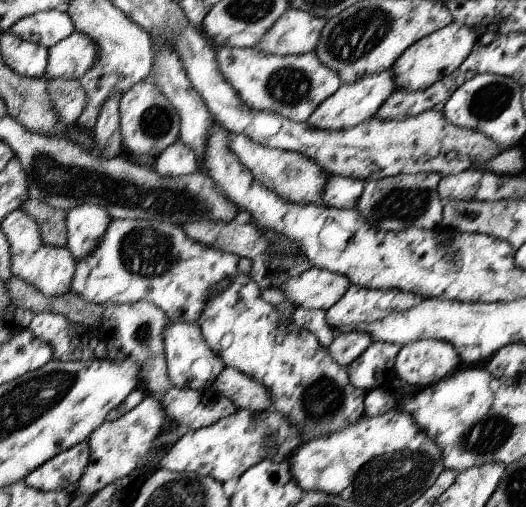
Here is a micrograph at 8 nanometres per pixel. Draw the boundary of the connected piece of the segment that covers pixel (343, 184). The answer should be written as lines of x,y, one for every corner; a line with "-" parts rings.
329,175
321,201
333,208
355,208
365,185
366,182
359,179

